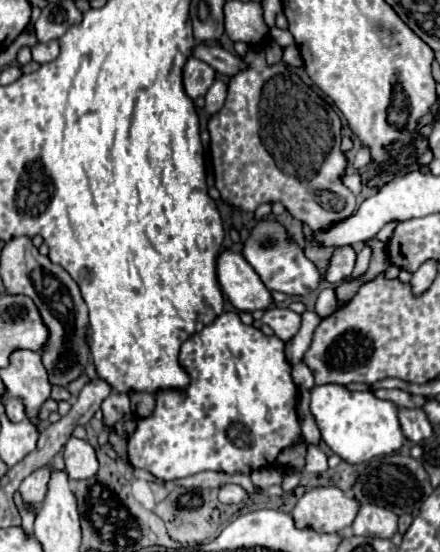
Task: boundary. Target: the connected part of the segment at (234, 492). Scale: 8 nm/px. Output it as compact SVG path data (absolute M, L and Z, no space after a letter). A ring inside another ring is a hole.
M225 484L219 490L219 502L223 504L239 504L245 496L247 492L239 484Z

